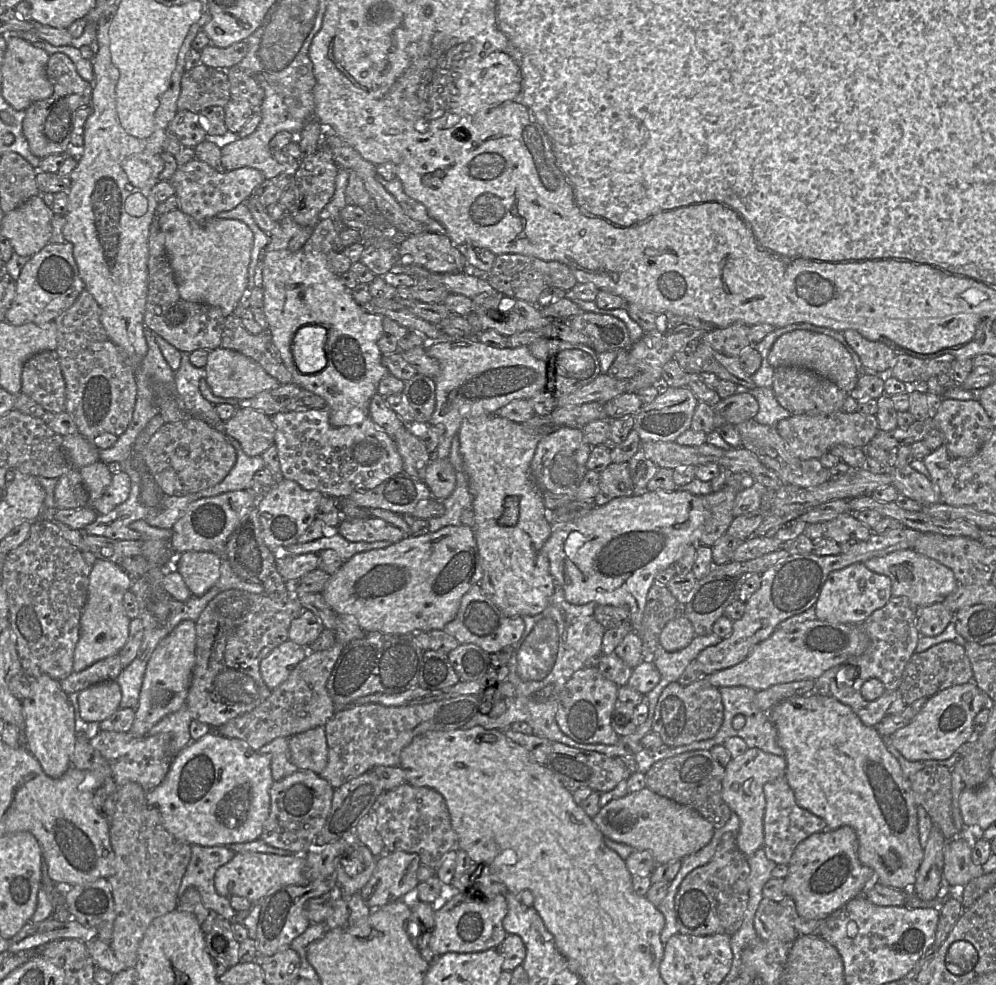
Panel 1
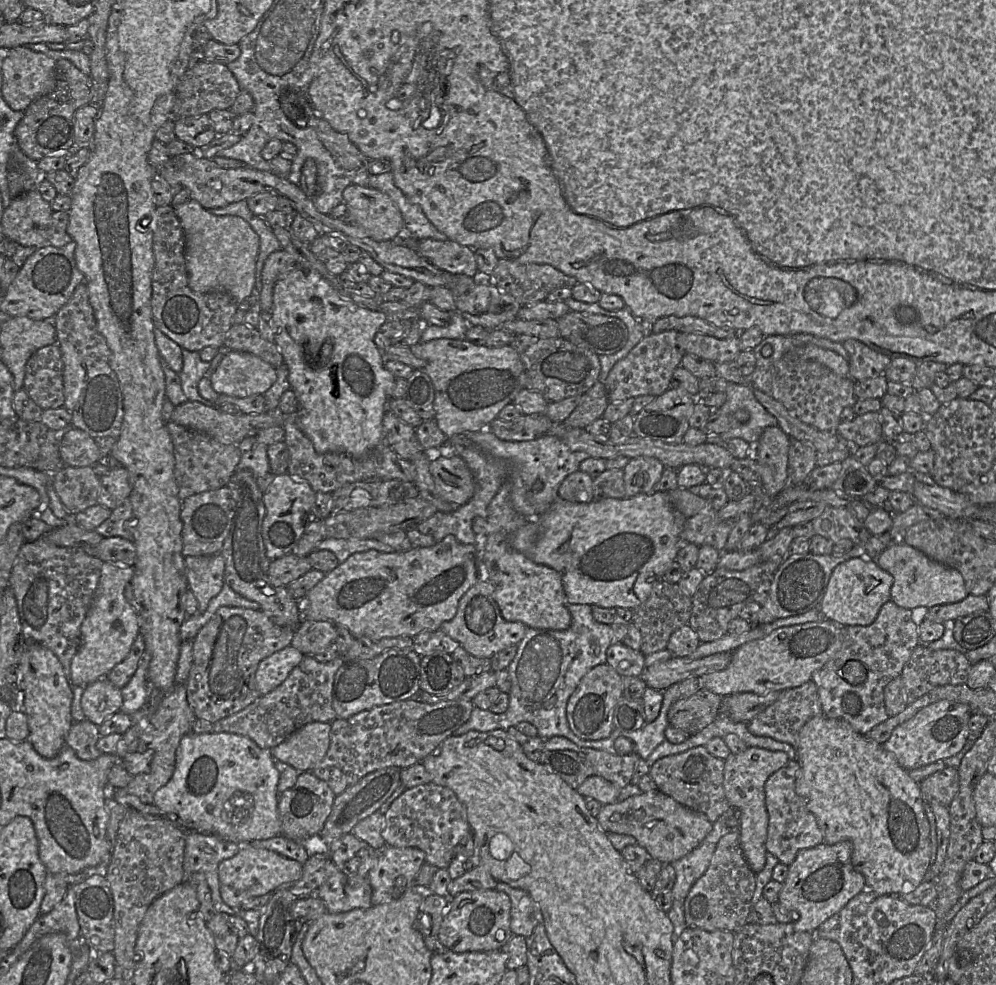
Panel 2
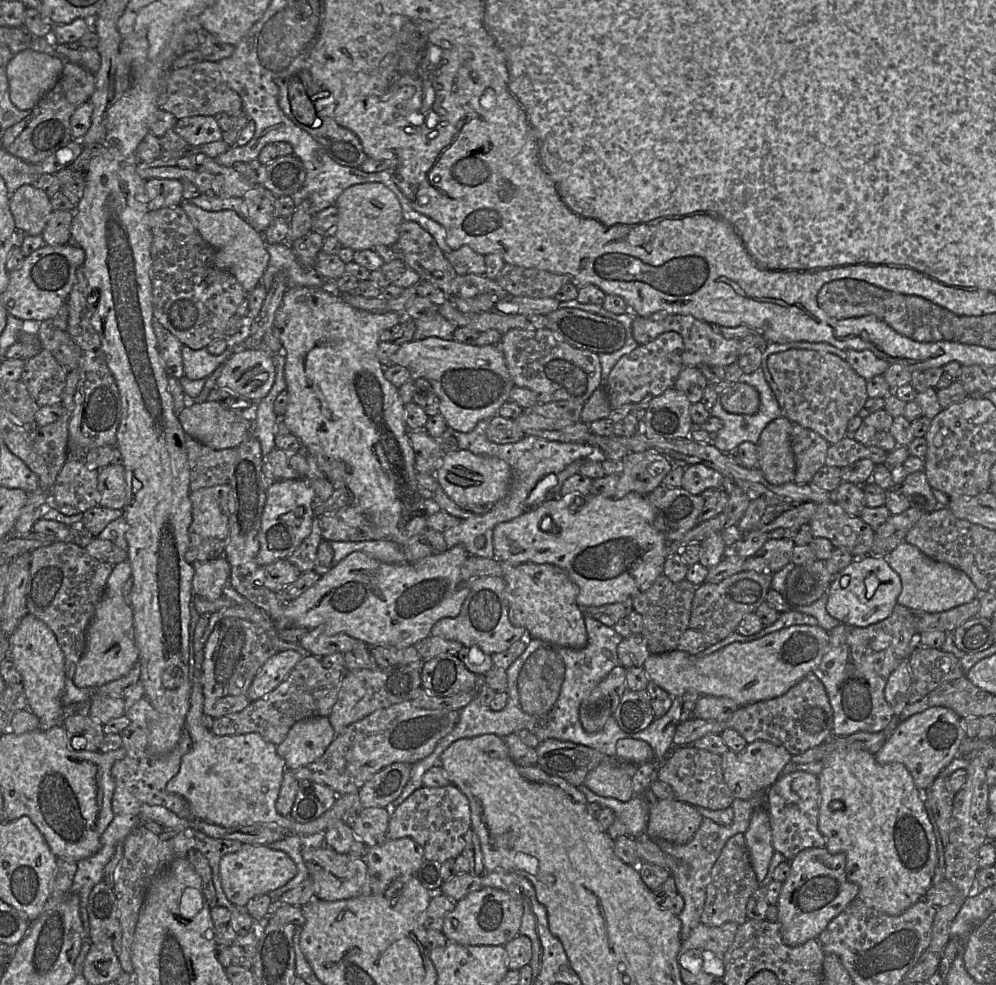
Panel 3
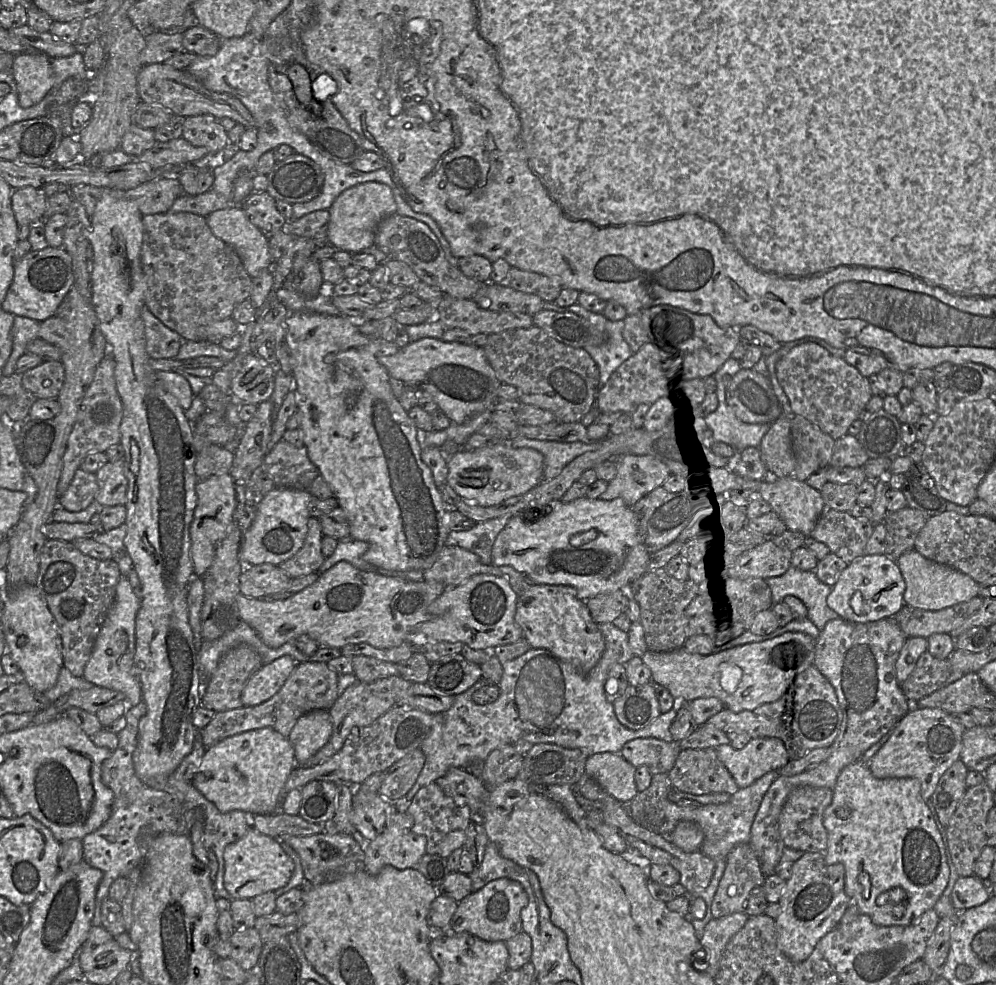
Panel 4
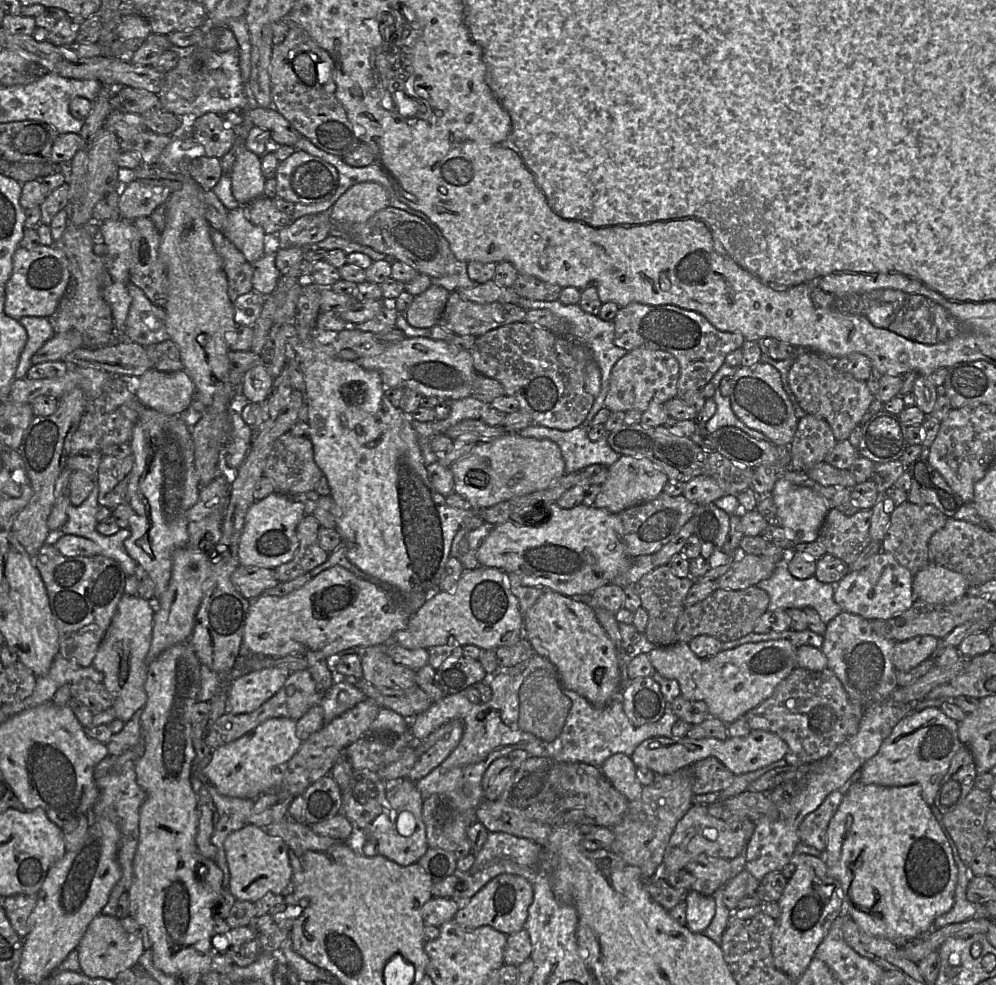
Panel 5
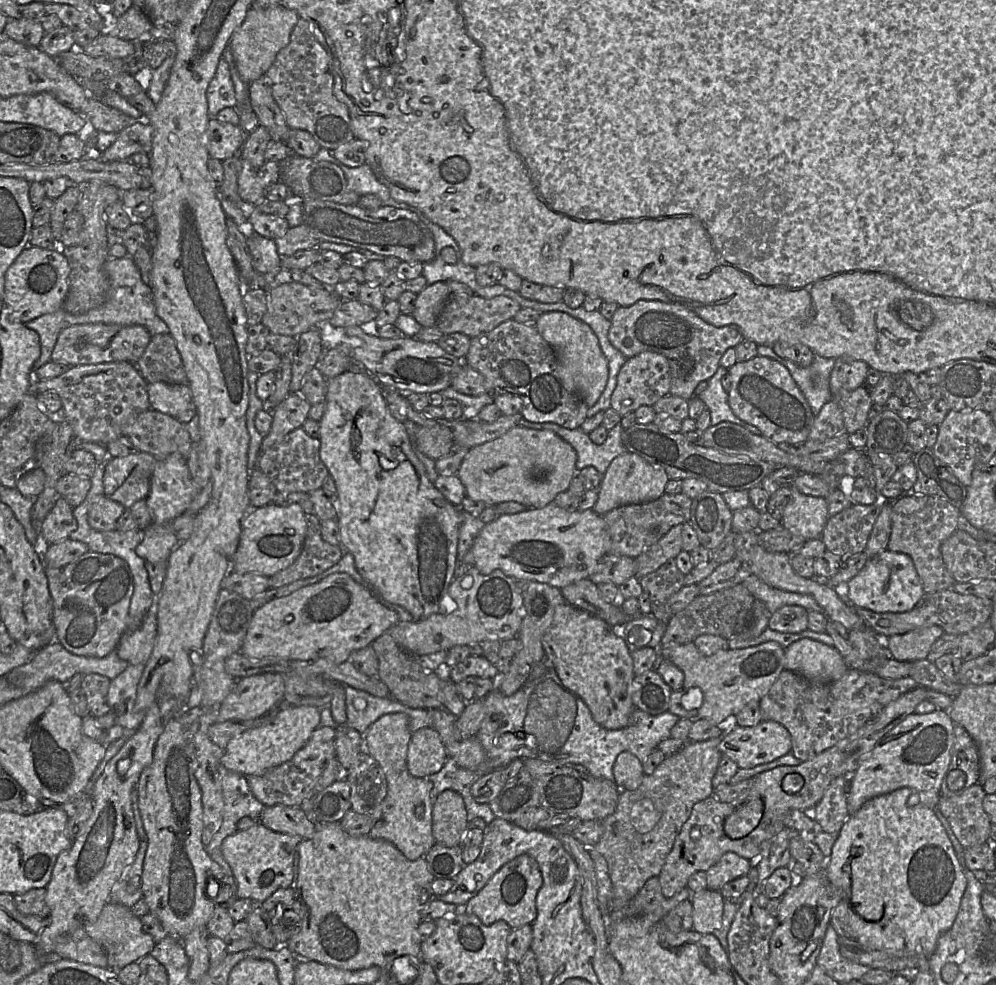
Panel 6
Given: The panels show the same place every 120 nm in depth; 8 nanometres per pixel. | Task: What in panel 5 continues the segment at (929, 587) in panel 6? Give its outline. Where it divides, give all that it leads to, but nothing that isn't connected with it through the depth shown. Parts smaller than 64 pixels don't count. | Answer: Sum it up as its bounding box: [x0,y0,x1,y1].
[882,501,948,575]

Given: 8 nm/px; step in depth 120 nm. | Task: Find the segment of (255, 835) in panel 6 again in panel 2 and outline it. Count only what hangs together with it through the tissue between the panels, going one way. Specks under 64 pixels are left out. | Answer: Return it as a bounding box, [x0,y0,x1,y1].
[218,844,303,910]

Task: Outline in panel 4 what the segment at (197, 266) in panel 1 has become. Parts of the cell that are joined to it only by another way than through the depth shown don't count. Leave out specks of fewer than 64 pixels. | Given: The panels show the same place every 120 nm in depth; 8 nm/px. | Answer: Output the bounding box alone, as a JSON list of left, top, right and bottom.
[205,205,272,278]

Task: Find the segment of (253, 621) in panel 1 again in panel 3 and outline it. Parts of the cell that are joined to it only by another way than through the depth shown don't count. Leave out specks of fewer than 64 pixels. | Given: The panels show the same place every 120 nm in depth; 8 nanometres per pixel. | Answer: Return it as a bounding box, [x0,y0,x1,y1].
[201,617,278,719]

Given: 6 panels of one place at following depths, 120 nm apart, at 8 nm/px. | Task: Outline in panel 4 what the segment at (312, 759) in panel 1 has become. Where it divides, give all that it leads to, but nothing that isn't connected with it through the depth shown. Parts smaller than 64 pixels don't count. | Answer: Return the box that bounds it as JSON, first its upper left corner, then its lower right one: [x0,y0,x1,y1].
[287,710,332,766]

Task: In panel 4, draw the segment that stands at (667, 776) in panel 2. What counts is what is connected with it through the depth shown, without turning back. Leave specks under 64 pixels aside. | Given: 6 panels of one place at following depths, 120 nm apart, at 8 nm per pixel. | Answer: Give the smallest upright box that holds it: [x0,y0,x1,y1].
[668,748,739,795]

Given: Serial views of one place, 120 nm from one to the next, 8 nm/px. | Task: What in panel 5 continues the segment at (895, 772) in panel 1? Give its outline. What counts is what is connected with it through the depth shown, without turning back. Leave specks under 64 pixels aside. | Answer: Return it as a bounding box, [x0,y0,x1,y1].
[820,781,959,946]

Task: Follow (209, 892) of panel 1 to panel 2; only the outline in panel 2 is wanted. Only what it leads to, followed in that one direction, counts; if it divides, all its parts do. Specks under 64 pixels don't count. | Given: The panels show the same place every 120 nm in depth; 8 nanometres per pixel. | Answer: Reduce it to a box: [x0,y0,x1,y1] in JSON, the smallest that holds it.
[183,831,242,916]

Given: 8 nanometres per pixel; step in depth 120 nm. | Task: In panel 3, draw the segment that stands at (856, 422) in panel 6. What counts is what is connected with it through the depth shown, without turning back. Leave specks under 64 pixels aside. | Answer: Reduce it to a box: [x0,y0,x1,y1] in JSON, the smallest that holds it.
[767,349,869,444]

